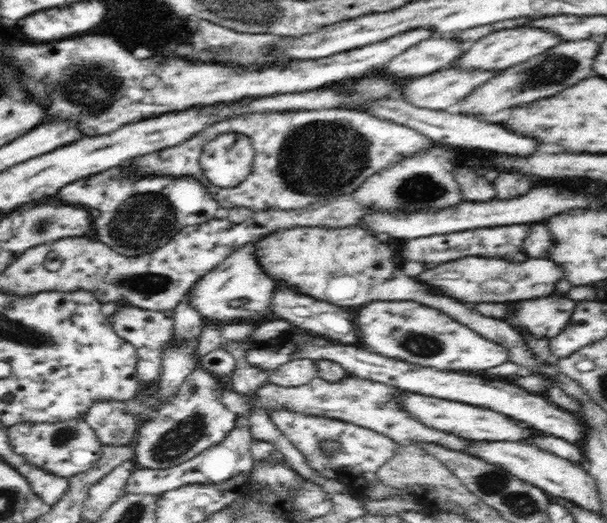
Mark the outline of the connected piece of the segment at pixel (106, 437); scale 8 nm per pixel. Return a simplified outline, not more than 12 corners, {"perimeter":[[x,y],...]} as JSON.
{"perimeter":[[121,400],[93,402],[86,423],[100,443],[134,443],[141,422]]}

